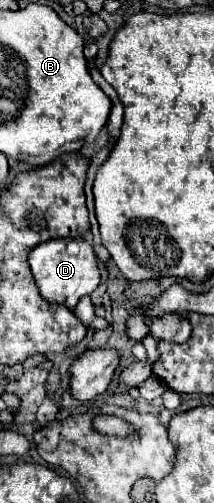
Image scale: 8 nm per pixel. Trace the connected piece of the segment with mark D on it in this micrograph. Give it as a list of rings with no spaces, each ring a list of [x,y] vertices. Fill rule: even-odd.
[[[61,238],[39,244],[29,254],[29,266],[41,298],[49,304],[65,304],[69,310],[75,308],[81,296],[91,294],[99,284],[95,252],[83,238]]]

